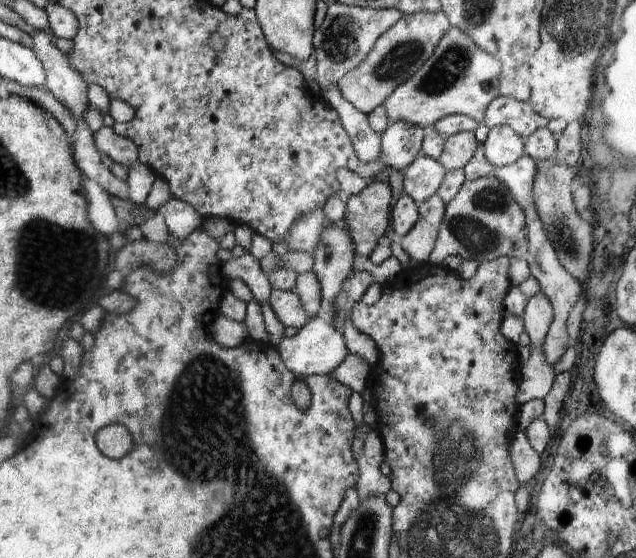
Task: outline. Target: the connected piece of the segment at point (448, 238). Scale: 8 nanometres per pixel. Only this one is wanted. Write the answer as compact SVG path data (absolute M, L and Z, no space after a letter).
M493 175L476 180L466 178L455 197L446 204L428 262L441 265L446 257L459 256L463 260L473 260L480 264L503 256L524 259L527 253L525 214L512 198L508 187Z

